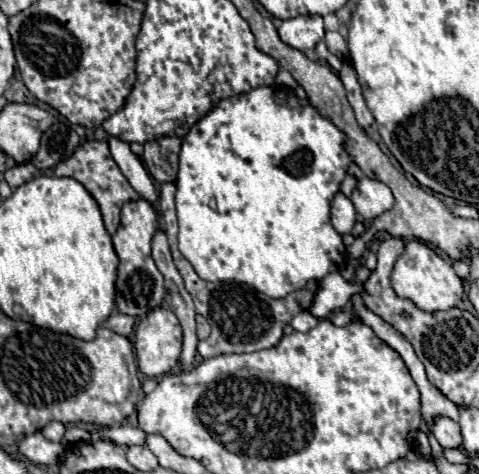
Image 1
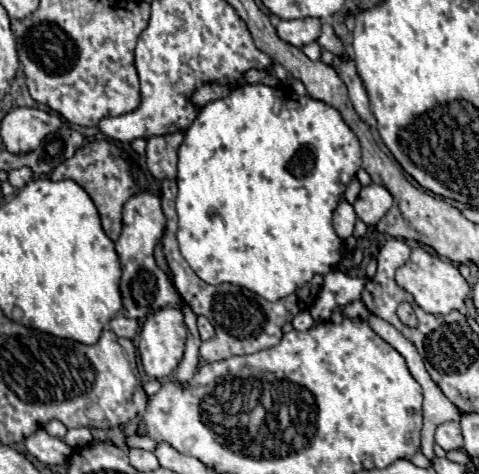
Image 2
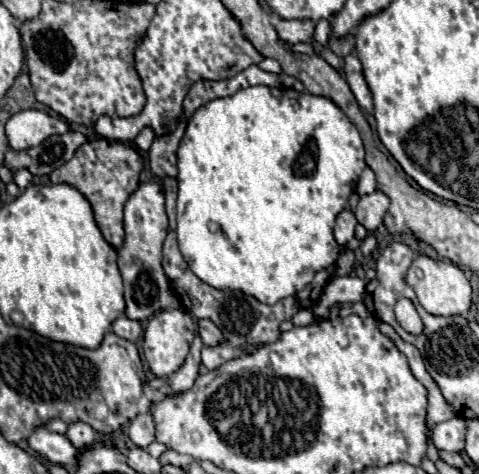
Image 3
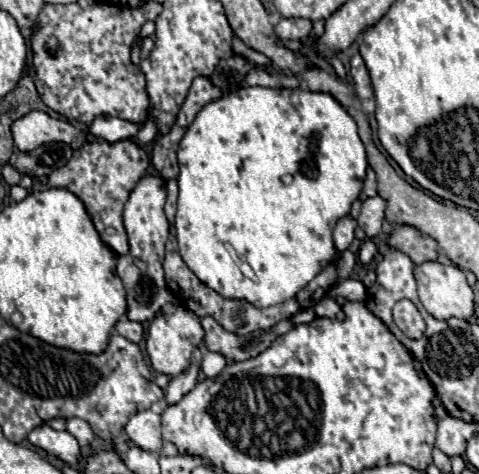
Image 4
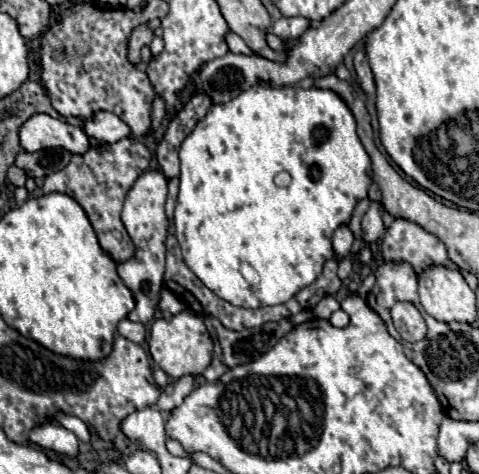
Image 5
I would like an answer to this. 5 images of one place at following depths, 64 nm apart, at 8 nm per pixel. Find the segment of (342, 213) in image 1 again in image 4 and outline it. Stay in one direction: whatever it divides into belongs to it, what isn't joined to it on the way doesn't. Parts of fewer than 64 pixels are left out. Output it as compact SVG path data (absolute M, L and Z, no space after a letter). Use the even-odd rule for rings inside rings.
M350 216L348 218L342 218L336 224L336 228L334 228L334 246L336 246L338 252L348 250L348 246L354 240L354 228L356 228L356 222Z

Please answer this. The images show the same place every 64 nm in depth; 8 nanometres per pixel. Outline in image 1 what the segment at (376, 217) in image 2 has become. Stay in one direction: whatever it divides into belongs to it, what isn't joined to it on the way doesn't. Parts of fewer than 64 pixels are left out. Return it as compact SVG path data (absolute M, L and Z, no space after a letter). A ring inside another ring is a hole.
M362 178L352 194L352 204L364 220L374 220L394 206L394 196L386 184L372 178Z

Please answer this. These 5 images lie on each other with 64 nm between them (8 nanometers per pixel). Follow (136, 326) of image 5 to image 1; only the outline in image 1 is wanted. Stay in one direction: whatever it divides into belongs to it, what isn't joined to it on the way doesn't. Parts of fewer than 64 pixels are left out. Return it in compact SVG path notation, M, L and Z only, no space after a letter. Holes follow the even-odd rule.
M114 312L106 322L104 322L106 328L114 330L116 334L122 334L122 336L130 336L132 330L134 330L134 318L132 316L124 316L120 312Z

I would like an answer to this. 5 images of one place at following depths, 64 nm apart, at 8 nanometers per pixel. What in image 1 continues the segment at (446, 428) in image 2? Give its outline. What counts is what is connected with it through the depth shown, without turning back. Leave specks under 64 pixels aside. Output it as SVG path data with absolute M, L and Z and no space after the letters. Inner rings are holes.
M438 418L434 422L432 434L440 442L442 448L460 448L462 446L462 436L460 436L460 426L450 420L450 418Z

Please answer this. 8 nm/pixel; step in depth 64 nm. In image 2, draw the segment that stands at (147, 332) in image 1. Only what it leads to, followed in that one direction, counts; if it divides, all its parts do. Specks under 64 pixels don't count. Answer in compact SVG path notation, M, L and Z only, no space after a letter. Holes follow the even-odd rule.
M162 308L162 310L154 312L152 316L148 316L142 330L140 330L140 344L138 344L142 366L144 366L146 374L156 378L156 380L172 376L172 372L176 370L176 366L180 364L180 360L184 356L186 336L188 336L188 328L186 328L182 310Z

